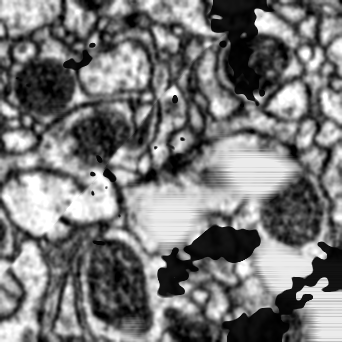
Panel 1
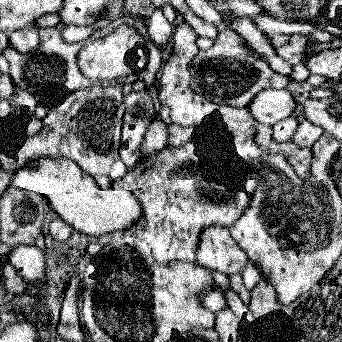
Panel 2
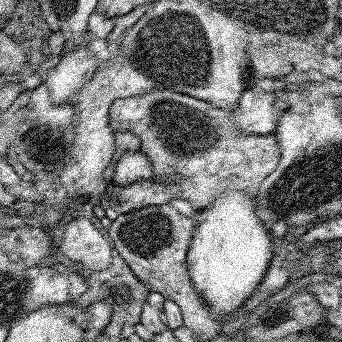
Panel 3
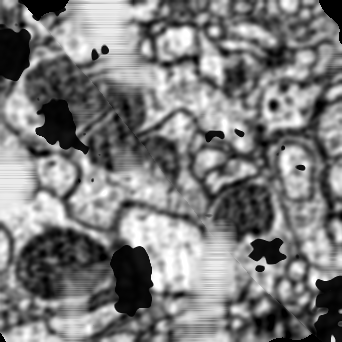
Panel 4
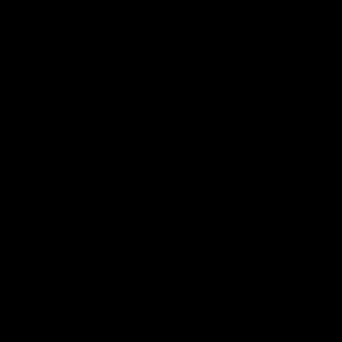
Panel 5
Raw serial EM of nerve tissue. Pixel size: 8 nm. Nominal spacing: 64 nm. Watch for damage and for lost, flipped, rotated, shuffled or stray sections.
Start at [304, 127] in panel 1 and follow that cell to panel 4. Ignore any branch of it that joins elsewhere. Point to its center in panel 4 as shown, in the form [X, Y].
[145, 50]

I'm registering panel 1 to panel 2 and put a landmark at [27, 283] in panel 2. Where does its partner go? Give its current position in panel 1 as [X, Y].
[21, 277]

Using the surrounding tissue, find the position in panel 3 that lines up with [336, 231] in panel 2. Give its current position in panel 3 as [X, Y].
[178, 6]

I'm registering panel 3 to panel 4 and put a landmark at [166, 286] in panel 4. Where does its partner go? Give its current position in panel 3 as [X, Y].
[257, 265]

